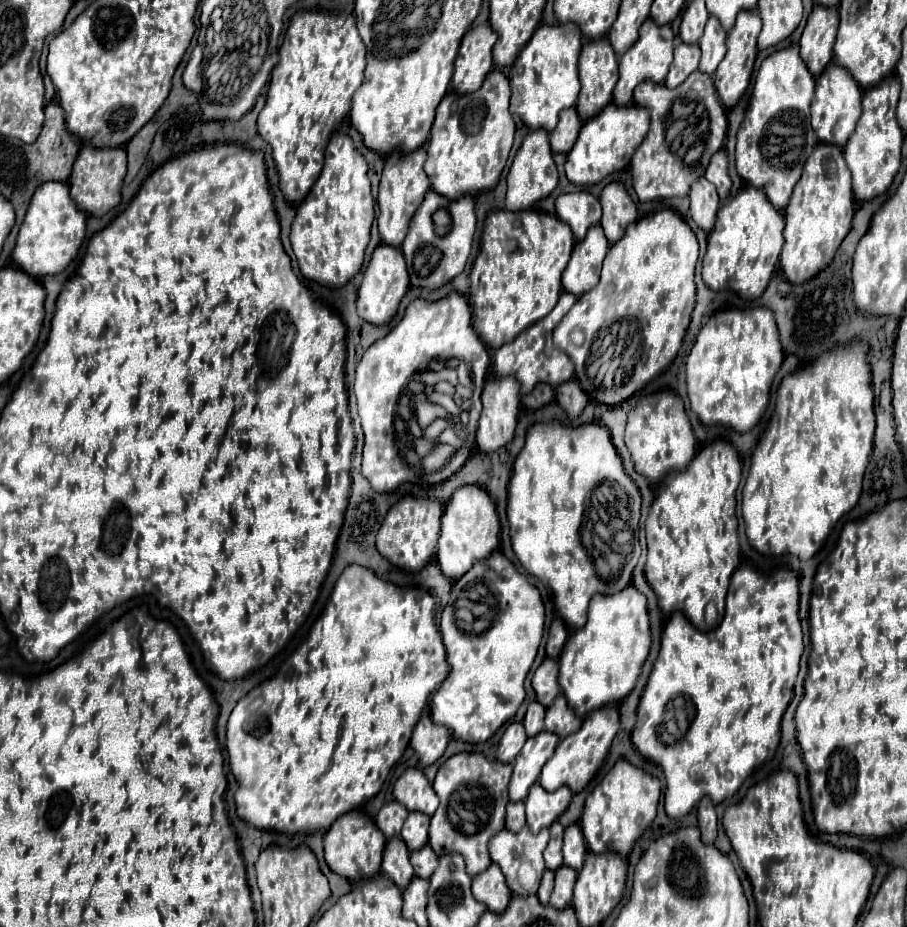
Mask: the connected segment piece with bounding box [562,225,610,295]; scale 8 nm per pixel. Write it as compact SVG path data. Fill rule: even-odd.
M594 225L594 229L590 229L590 233L574 245L572 259L562 275L564 291L574 295L590 291L598 283L598 275L608 247L610 243L606 241L602 227Z

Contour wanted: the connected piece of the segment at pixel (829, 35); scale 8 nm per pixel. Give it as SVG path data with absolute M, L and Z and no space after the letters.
M816 5L800 39L800 57L814 77L832 61L832 45L838 31L838 7Z

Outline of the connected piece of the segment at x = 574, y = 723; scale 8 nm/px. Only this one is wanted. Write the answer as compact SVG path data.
M562 693L552 701L552 705L546 709L546 721L544 721L544 729L552 731L560 737L566 737L574 731L578 731L582 725L582 719L566 705L566 697L562 697Z

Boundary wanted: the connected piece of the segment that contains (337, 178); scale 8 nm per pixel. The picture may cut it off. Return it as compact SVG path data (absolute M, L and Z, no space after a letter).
M334 133L326 147L322 173L306 199L298 205L292 223L290 243L302 275L322 285L344 285L362 267L372 221L374 197L370 193L368 163L354 147L350 135Z

